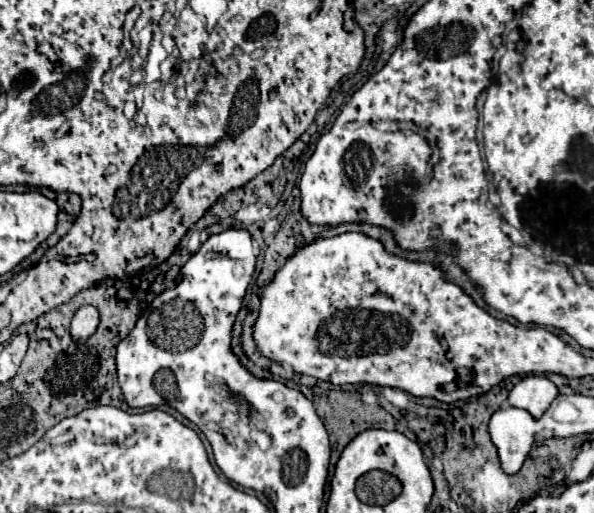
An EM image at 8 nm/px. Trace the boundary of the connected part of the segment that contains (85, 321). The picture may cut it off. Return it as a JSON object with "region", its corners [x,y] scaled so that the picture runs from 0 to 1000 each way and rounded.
{"region":[[[140,595],[133,598],[123,622],[120,622],[120,657],[126,665],[146,661],[160,649],[167,634],[167,606],[157,595]]]}

